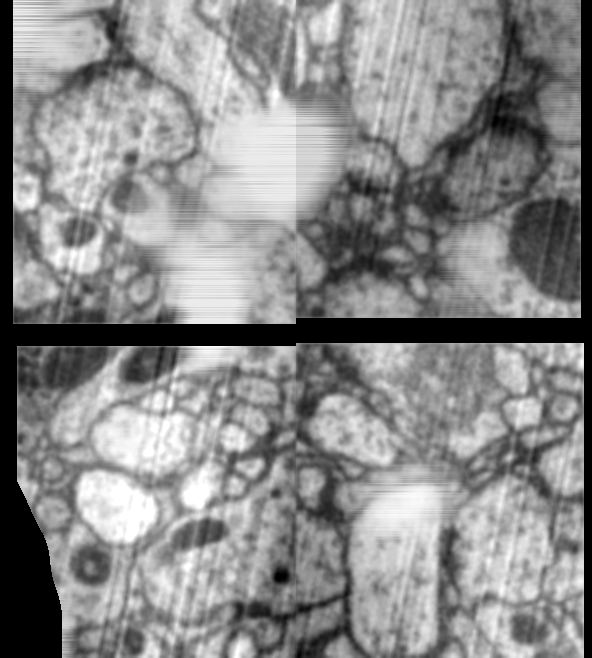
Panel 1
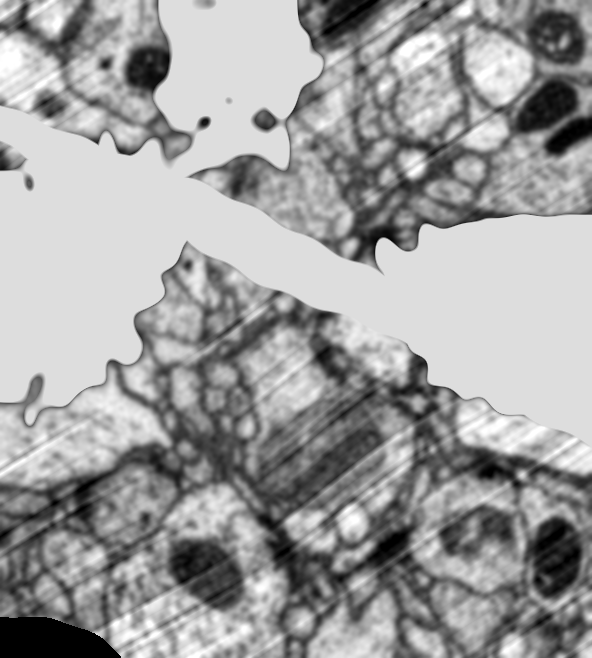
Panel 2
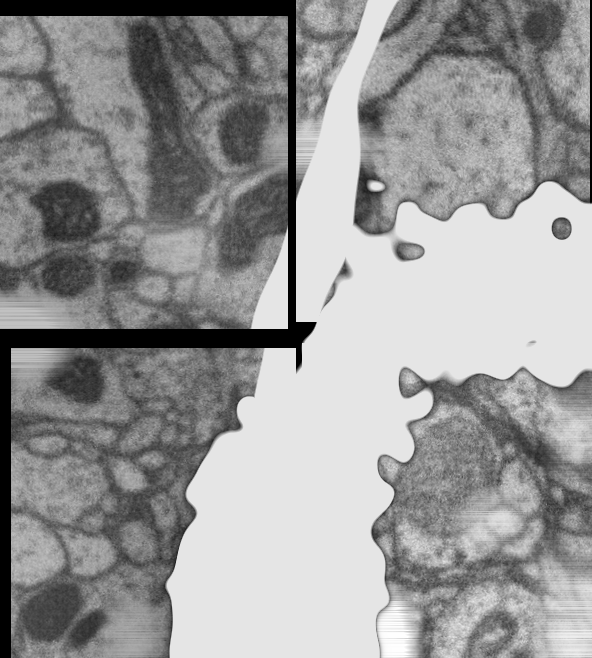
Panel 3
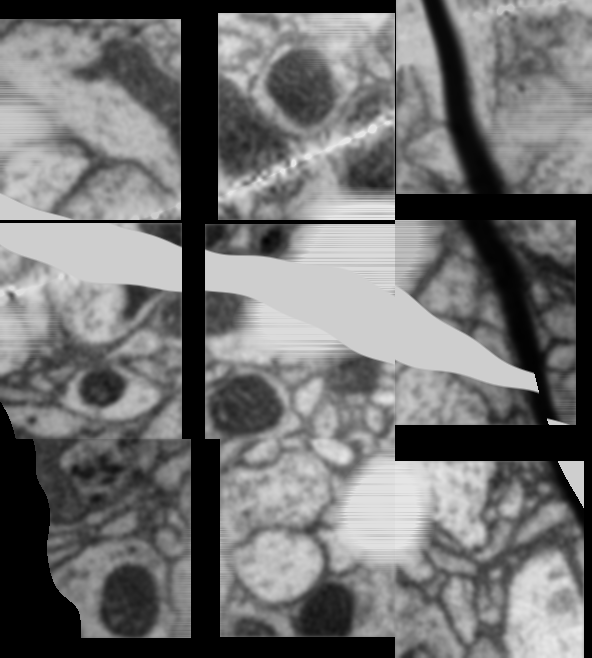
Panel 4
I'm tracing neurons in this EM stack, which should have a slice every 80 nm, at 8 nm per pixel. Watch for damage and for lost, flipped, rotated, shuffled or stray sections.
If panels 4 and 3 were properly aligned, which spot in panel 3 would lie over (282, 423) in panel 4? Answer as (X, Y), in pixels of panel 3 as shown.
(101, 409)

